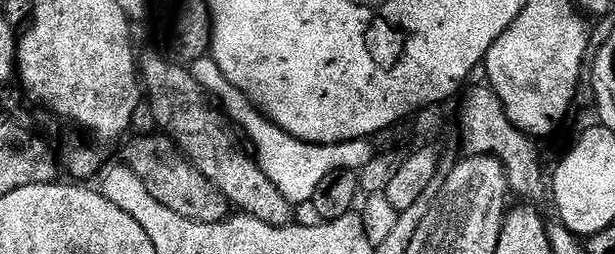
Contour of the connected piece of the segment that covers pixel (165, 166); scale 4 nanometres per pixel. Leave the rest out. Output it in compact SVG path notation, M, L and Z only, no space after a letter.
M136 137L124 149L123 164L131 168L132 172L142 179L142 187L162 203L162 207L170 207L178 215L198 223L218 223L226 221L230 216L230 206L226 195L198 171L192 162L182 159L180 148L175 145L171 137Z

